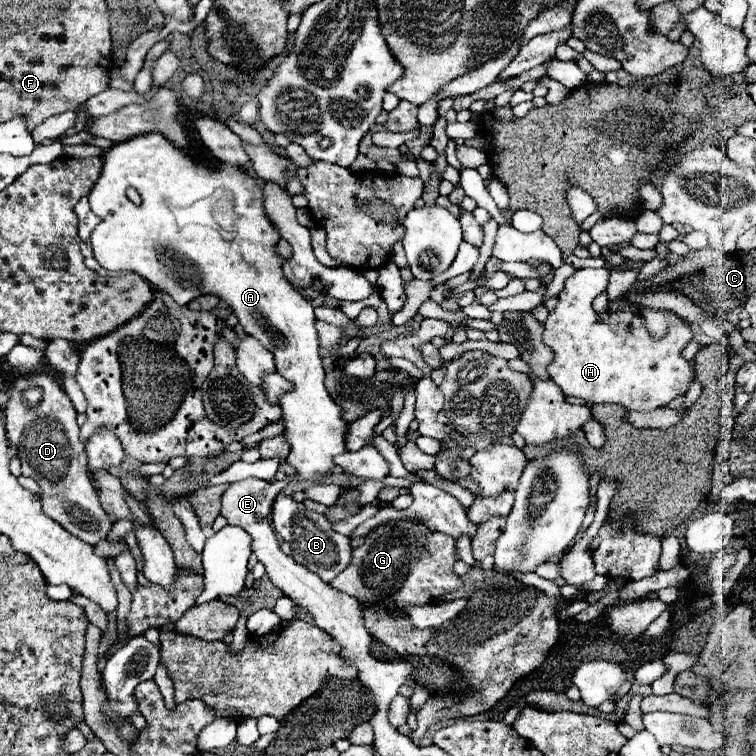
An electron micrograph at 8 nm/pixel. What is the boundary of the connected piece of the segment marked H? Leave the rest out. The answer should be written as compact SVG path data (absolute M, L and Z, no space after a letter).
M585 270L575 272L565 280L565 288L559 294L559 302L555 310L545 320L543 342L553 350L553 360L549 362L549 378L563 390L565 396L583 398L589 406L593 404L619 404L627 410L657 410L673 402L679 394L689 390L689 382L693 380L693 368L683 358L685 344L691 342L693 332L687 322L679 320L673 312L669 316L669 328L663 338L653 338L647 332L645 318L633 312L595 312L589 308L585 284L579 278L587 278Z

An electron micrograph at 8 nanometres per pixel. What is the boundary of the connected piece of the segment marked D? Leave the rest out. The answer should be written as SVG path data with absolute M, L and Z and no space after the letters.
M43 372L23 374L7 386L7 396L5 432L17 448L23 476L33 478L43 490L43 512L89 546L105 540L113 528L113 520L109 520L109 514L101 508L97 490L89 480L87 454L75 422L77 412L59 380Z

